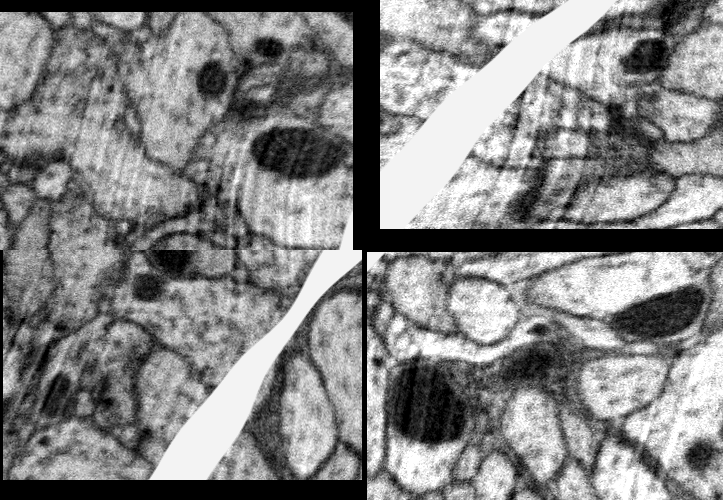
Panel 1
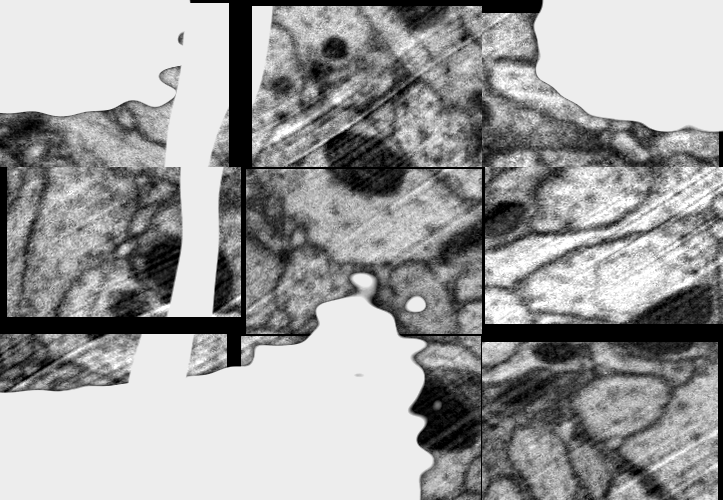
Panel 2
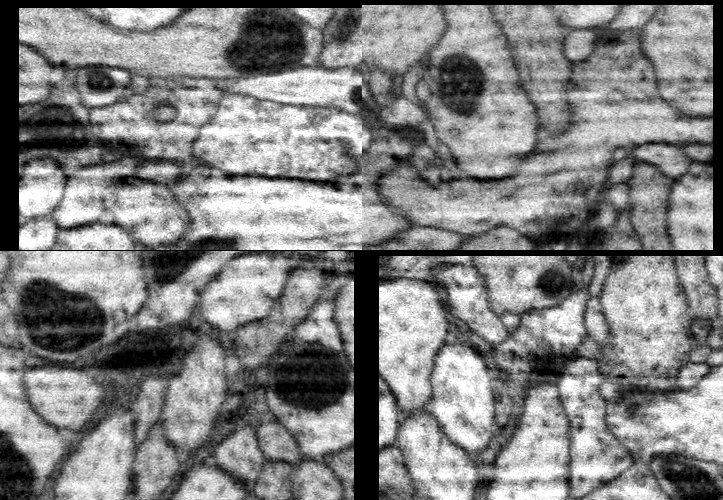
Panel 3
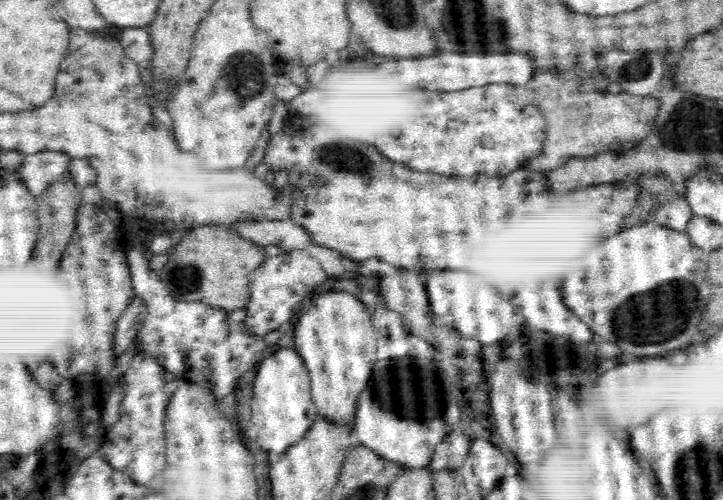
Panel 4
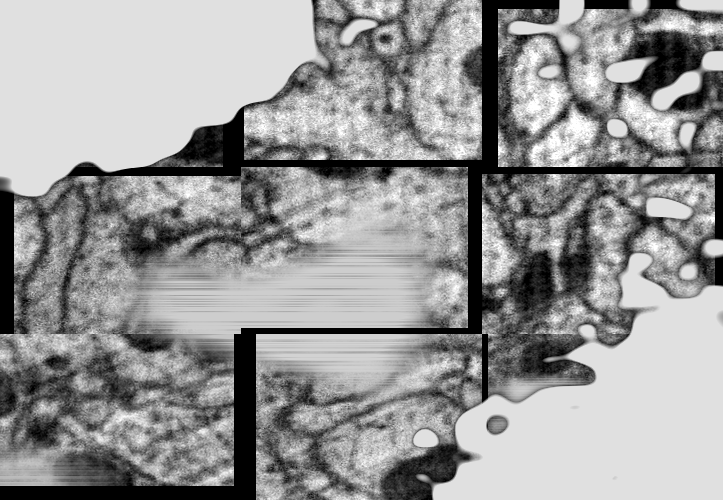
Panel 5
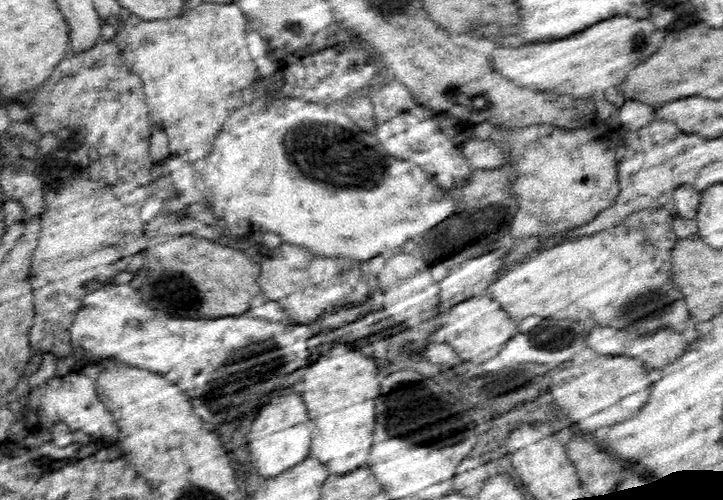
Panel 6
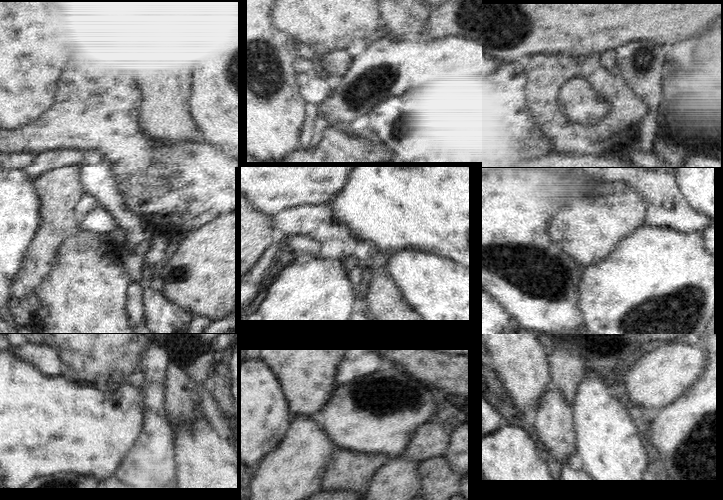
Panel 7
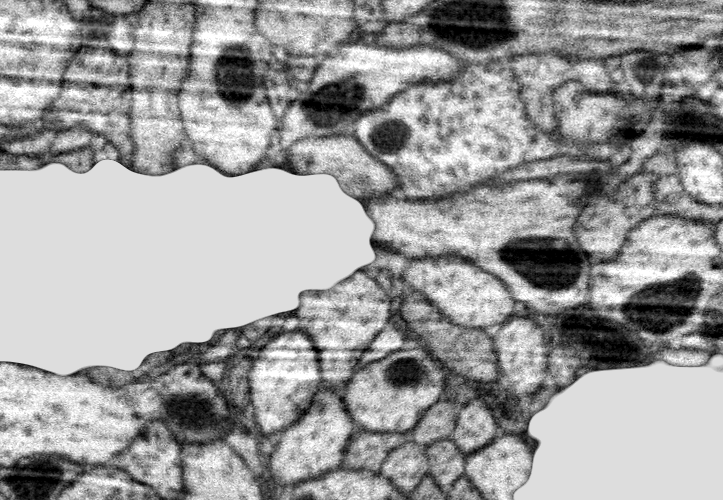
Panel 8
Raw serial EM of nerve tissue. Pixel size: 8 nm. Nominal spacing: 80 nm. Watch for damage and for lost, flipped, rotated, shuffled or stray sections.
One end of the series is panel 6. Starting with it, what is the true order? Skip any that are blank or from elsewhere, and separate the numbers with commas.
6, 2, 1, 5, 4, 3, 7, 8

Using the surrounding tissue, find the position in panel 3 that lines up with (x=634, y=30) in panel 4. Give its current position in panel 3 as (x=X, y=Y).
(x=106, y=46)

